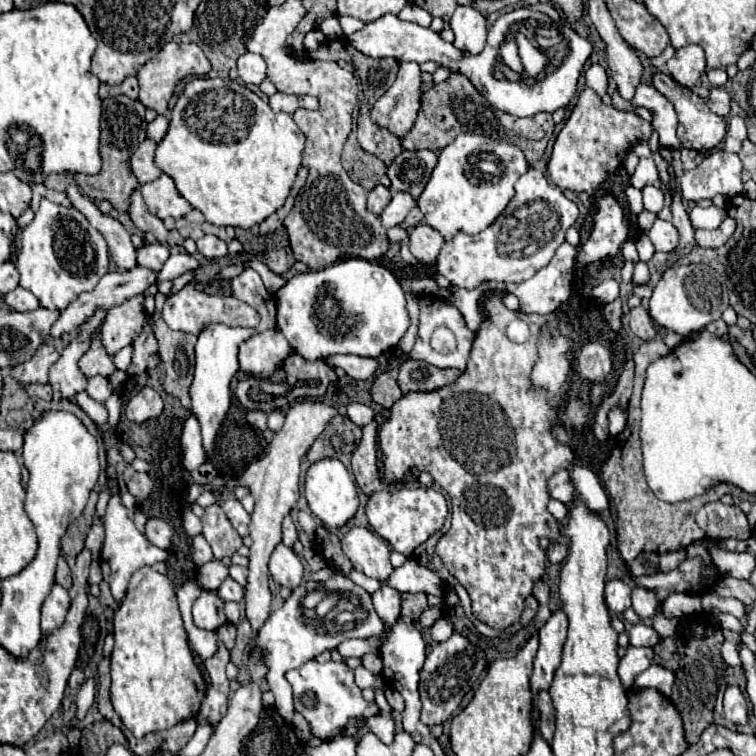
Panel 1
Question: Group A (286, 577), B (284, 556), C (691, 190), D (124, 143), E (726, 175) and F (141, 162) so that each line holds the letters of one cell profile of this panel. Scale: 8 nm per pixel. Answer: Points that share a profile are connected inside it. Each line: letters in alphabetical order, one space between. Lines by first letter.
A B
C E
D
F

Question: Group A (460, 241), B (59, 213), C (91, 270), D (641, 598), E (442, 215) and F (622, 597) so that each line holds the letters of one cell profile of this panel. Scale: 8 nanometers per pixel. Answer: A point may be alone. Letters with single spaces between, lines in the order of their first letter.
A
B C
D
E
F

